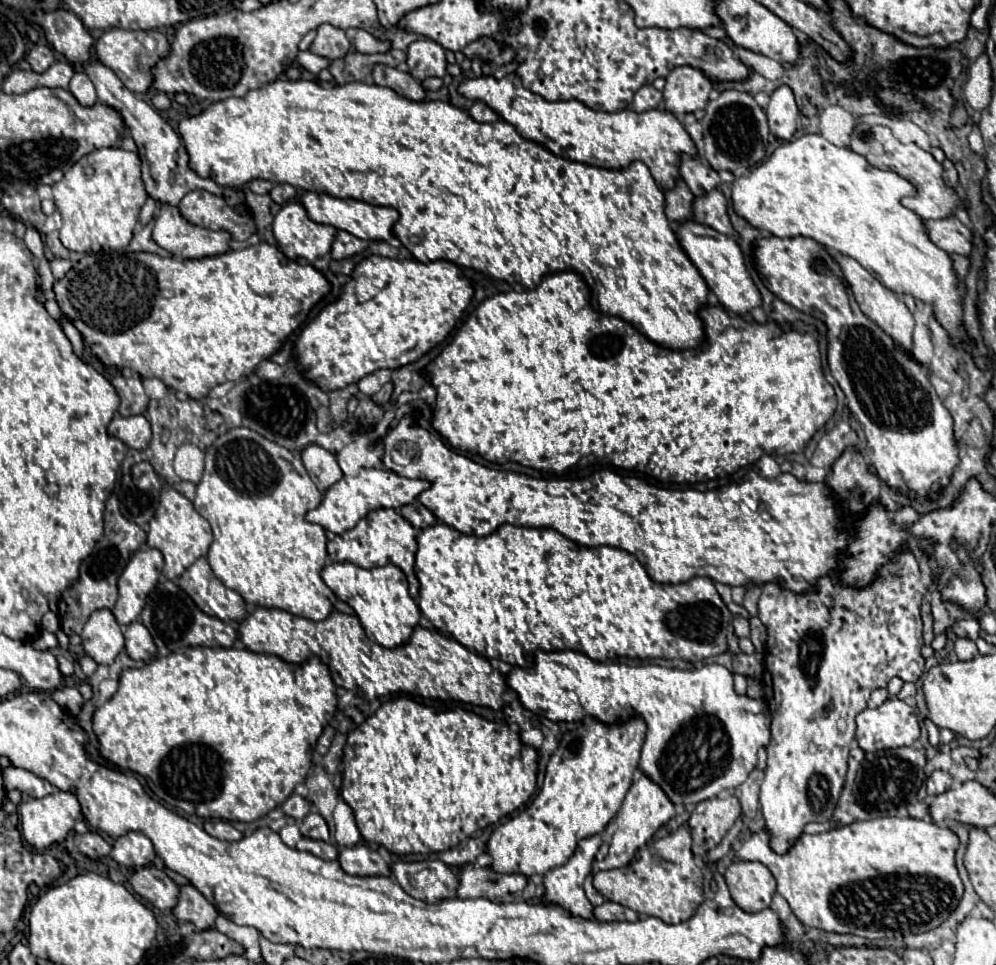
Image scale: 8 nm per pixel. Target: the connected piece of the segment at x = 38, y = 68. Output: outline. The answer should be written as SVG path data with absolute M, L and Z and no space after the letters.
M40 43L36 45L28 55L26 55L26 61L30 63L30 67L36 71L36 73L42 73L46 71L46 67L50 67L54 63L54 53L48 45Z

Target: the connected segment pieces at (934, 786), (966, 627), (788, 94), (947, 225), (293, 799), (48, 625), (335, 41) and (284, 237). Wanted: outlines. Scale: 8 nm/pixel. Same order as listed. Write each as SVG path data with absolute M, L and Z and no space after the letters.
M934 771L926 783L926 789L928 789L928 795L940 795L944 793L952 783L952 775L950 773L944 773L944 771Z
M964 619L964 621L956 621L952 625L952 631L958 635L958 637L968 637L972 641L978 639L978 633L980 633L980 623L976 619Z
M782 85L770 95L770 103L766 107L766 117L770 131L782 139L788 141L796 133L796 121L798 121L798 107L792 95L792 89Z
M938 219L938 221L924 221L928 227L930 239L948 253L958 253L970 257L972 253L972 231L962 225L958 219Z
M290 795L284 803L282 803L282 813L284 815L288 815L288 817L292 817L292 819L296 819L296 821L302 821L308 813L310 813L310 803L306 803L306 799L304 797L300 797L300 795Z
M48 611L41 620L41 628L51 633L56 633L61 629L60 618L53 611Z
M328 23L318 27L318 35L310 47L312 53L322 55L326 59L340 59L350 49L352 49L352 43L348 41L346 33L334 25L328 25Z
M290 201L280 209L280 213L274 217L272 229L280 251L288 259L304 257L308 261L328 255L338 231L332 225L314 223L304 205L298 201Z

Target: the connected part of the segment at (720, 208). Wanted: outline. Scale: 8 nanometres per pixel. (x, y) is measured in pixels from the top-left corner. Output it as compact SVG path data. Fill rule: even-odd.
M714 189L694 201L694 219L702 225L716 229L722 235L730 235L730 237L738 239L738 233L732 227L726 207L728 207L726 197L722 195L722 191Z

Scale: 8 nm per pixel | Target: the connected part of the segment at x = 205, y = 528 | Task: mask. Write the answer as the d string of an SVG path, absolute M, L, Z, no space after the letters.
M164 487L160 495L158 511L148 527L148 547L154 547L164 555L166 579L176 581L196 559L206 557L210 543L212 543L210 523L196 513L192 501L186 499L182 493L178 493L176 489Z

